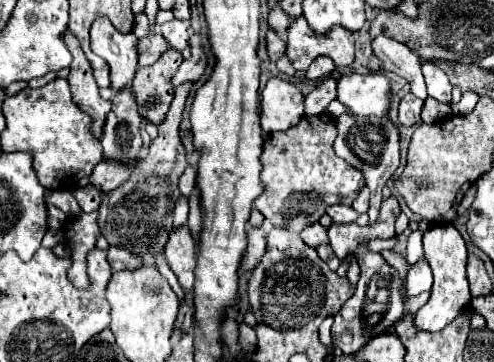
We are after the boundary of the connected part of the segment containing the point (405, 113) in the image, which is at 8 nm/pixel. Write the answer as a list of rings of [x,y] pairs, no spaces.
[[[407,93],[399,103],[399,125],[411,127],[411,125],[421,123],[421,117],[419,117],[421,107],[423,107],[423,101],[417,99],[415,95]]]

